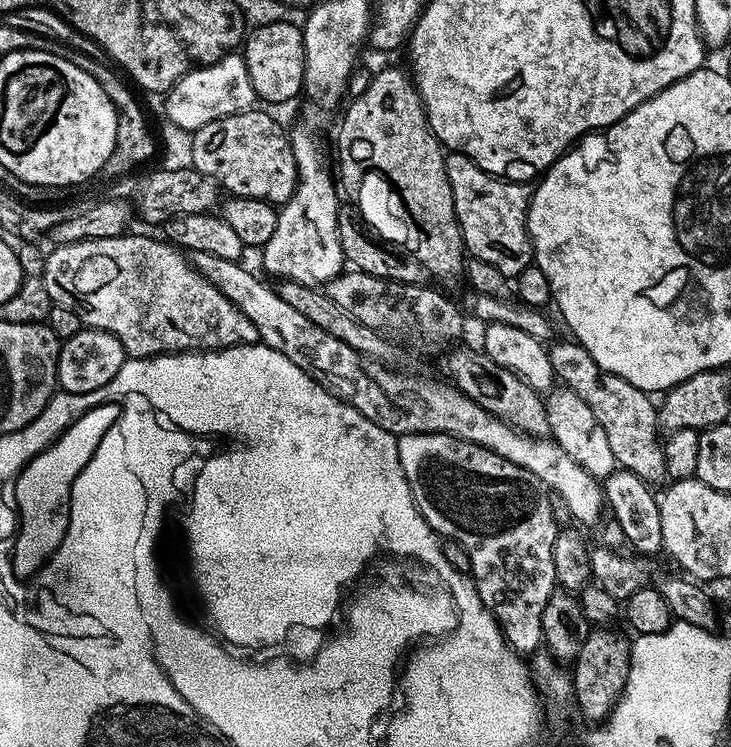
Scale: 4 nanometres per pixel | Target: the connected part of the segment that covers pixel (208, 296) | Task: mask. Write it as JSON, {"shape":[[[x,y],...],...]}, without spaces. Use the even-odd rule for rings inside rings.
{"shape":[[[130,235],[53,247],[44,270],[53,305],[74,310],[85,328],[114,334],[132,358],[261,343],[254,322],[206,282],[180,248],[163,239]]]}

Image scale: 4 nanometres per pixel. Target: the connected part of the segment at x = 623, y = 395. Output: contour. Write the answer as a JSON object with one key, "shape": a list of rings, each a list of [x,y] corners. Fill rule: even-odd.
{"shape":[[[567,339],[561,344],[553,343],[548,348],[550,366],[559,383],[565,388],[572,388],[574,394],[578,394],[578,398],[582,398],[582,402],[594,410],[594,418],[598,418],[598,422],[602,422],[602,430],[606,430],[606,438],[610,442],[610,450],[614,450],[617,465],[638,474],[638,478],[642,478],[649,486],[656,486],[660,479],[665,479],[666,473],[664,445],[658,431],[658,408],[653,397],[638,386],[626,382],[626,378],[618,378],[602,370],[602,366],[590,358],[582,345],[577,344],[575,339]]]}

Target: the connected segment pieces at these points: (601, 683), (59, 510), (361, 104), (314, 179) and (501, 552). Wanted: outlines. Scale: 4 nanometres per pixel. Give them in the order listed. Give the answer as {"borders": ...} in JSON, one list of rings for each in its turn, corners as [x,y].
{"borders":[[[[592,630],[584,638],[582,650],[577,654],[570,679],[574,689],[574,701],[580,712],[592,722],[603,721],[612,713],[628,681],[628,668],[632,664],[632,644],[620,632]]],[[[119,403],[94,406],[82,418],[78,418],[51,445],[40,451],[40,460],[26,468],[20,480],[20,504],[22,506],[22,534],[20,548],[16,550],[16,572],[32,572],[52,548],[58,548],[68,529],[68,502],[72,499],[72,484],[82,474],[86,462],[94,458],[98,442],[106,438],[106,430],[118,422]]],[[[400,68],[377,71],[369,88],[351,103],[348,109],[343,109],[345,112],[340,120],[340,133],[336,136],[336,148],[340,151],[338,176],[342,181],[343,191],[345,188],[350,195],[356,196],[355,203],[369,228],[381,240],[395,244],[412,255],[429,277],[437,276],[440,280],[459,277],[464,270],[466,249],[454,210],[450,178],[446,174],[446,149],[430,126],[424,103],[420,101],[411,75]]],[[[304,128],[291,129],[290,135],[296,159],[296,189],[286,203],[279,205],[278,226],[274,226],[274,235],[262,249],[264,268],[280,280],[324,286],[346,268],[336,221],[342,201],[336,197],[338,184],[333,169],[332,172],[328,169],[328,160],[319,142]]],[[[445,432],[406,434],[397,439],[396,445],[421,521],[438,537],[445,541],[456,540],[466,550],[470,577],[476,584],[478,598],[495,618],[509,648],[517,654],[537,651],[544,635],[542,610],[546,610],[546,602],[558,588],[554,574],[554,538],[558,523],[540,481],[489,448],[459,440]]]]}

